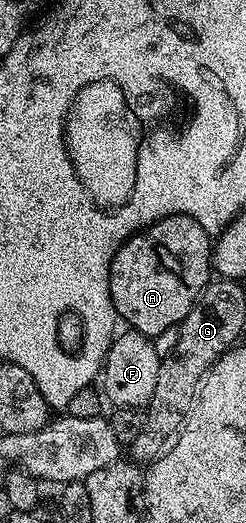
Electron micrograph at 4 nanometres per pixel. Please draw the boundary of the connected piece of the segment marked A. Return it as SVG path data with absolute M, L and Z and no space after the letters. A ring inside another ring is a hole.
M174 214L154 222L152 226L146 226L138 234L129 239L119 250L116 250L111 265L109 276L109 292L115 305L115 313L120 319L123 318L130 329L143 333L148 338L155 340L159 333L165 328L173 328L182 322L183 317L194 308L199 301L200 294L207 289L213 278L213 267L211 265L211 252L213 249L212 235L184 214Z

